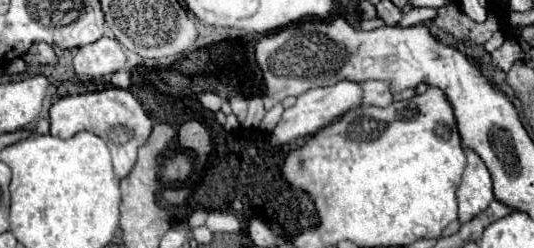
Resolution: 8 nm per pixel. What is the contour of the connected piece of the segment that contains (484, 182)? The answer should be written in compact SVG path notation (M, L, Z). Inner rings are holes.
M466 149L466 157L468 157L468 165L462 173L462 183L458 187L458 219L460 219L460 223L474 219L494 199L492 179L490 179L490 173L488 173L484 161L472 149Z

